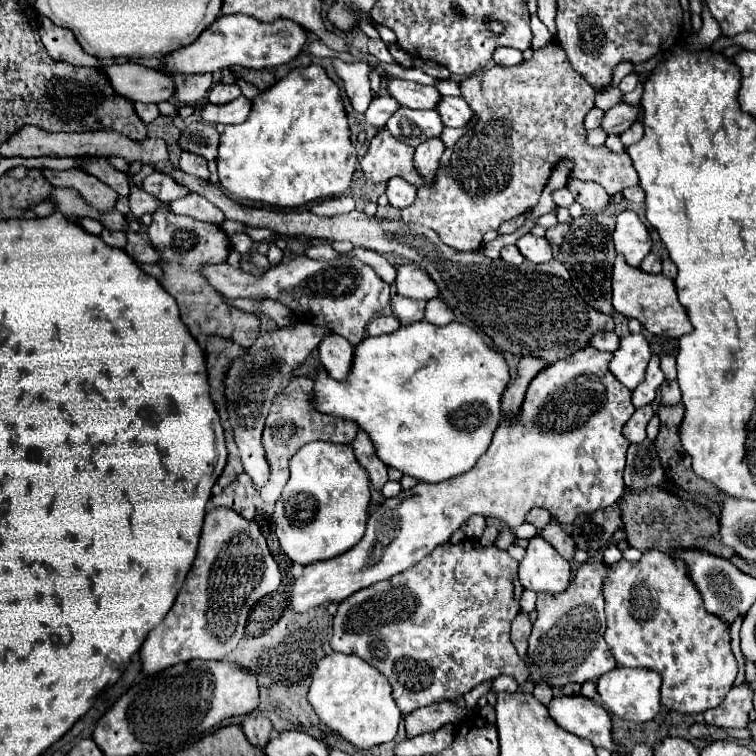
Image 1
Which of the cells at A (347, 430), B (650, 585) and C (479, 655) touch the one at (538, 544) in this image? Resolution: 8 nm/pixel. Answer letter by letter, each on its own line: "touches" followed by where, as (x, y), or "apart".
A: apart
B: apart
C: touches (517, 577)

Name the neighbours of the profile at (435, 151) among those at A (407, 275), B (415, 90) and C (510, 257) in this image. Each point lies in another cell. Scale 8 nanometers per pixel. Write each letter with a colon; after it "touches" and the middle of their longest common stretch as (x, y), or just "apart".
A: apart
B: apart
C: apart

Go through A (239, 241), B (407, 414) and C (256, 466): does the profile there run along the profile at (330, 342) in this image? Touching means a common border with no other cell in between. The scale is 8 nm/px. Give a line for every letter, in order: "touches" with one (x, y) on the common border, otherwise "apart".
A: apart
B: touches (348, 370)
C: touches (320, 340)

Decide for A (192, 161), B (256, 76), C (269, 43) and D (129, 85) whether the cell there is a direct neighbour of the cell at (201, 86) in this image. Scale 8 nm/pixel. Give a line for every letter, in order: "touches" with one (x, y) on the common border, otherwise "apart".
A: apart
B: apart
C: touches (193, 72)
D: touches (175, 87)

